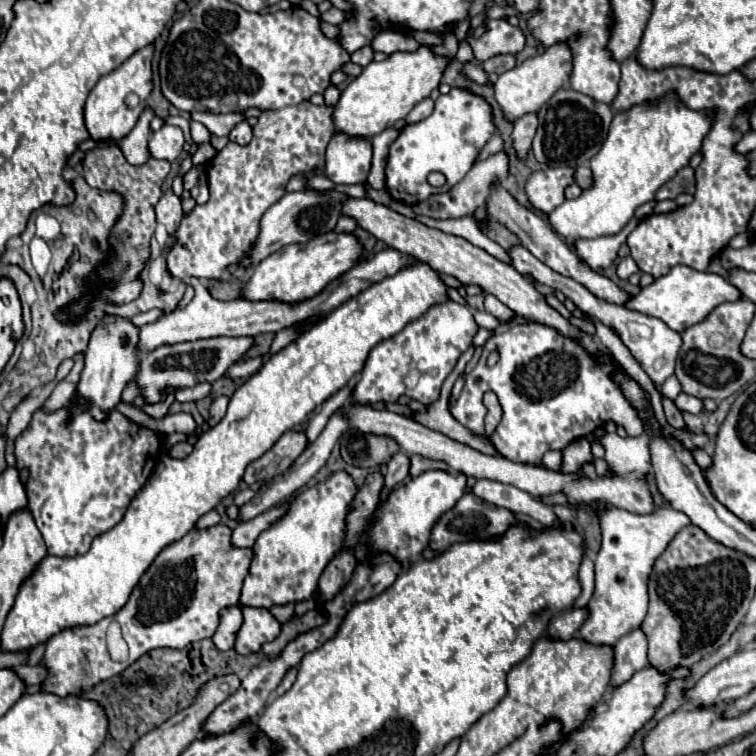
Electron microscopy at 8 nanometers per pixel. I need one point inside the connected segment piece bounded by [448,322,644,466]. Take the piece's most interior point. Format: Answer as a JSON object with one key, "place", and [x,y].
{"place":[551,391]}

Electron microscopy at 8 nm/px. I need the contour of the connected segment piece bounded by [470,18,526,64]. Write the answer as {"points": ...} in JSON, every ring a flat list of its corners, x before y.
{"points":[[504,18,488,20,486,26,488,26,488,30,484,32,484,36,470,40,474,58,480,64,494,56,500,56,500,54,516,54,524,48,524,42,526,42,524,32,520,28,508,24,508,20,504,20]]}

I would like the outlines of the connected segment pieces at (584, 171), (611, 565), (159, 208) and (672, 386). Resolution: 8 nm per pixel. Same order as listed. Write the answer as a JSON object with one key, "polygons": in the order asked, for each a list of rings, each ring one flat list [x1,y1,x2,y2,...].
{"polygons":[[[576,166,574,170,574,182,580,186,580,188,588,188,592,184,592,172,588,166]],[[604,508,598,512,602,528,602,548,596,556,596,590,590,606,590,618,580,628,580,640,594,646,614,646,622,636,638,628,648,610,648,576,654,560,664,552,676,532,690,524,690,518,674,508,656,508,656,512,640,516,620,508]],[[172,190,164,192,164,196,156,204,156,220,166,226,170,236,176,232,176,228,182,220,182,202]],[[675,375,670,376,670,378,661,386,662,395,670,400,676,399,679,392,681,392,681,385]]]}

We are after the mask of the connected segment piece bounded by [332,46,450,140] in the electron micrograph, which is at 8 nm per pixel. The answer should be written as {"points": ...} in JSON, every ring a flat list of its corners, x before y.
{"points":[[420,46,416,52,396,52,382,62,368,64,358,78,354,78,342,92,338,104,334,106,332,120,336,132,350,138,372,140,394,122,406,118,406,114,422,100,428,98,434,88,438,88,440,78,448,66,448,58,432,54,428,46]]}

